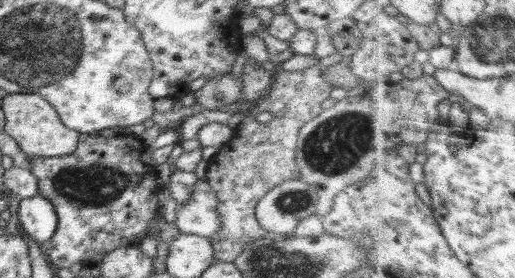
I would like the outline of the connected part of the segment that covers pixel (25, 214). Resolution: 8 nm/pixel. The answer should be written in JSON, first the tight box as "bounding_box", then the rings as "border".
{"bounding_box":[18,197,57,243],"border":[[[44,197],[22,198],[18,203],[18,219],[22,229],[36,242],[47,243],[57,228],[54,206]]]}

